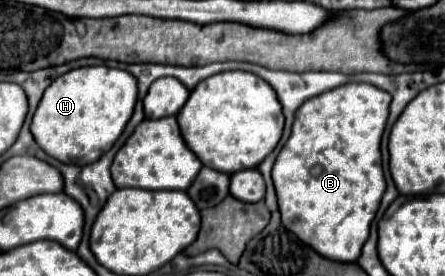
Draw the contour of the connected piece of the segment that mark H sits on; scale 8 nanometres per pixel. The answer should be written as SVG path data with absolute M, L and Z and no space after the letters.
M107 66L75 68L45 90L31 122L31 134L55 160L85 166L111 150L129 122L135 102L137 80L133 74Z

